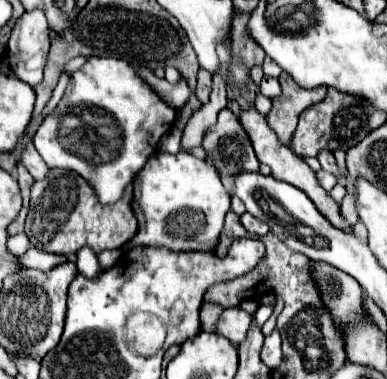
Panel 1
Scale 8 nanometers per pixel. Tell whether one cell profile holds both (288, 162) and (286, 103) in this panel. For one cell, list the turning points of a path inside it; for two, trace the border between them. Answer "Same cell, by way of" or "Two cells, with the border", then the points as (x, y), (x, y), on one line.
Two cells, with the border (266, 117), (266, 121), (269, 125), (269, 128), (271, 128), (271, 130), (275, 132), (277, 138), (279, 139), (279, 142), (289, 147)

